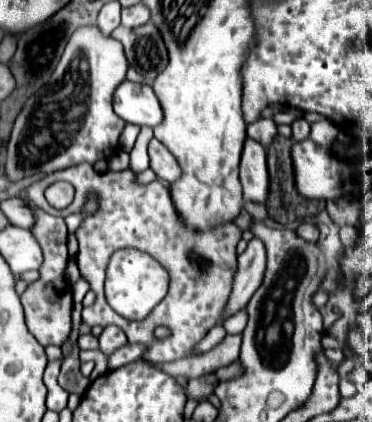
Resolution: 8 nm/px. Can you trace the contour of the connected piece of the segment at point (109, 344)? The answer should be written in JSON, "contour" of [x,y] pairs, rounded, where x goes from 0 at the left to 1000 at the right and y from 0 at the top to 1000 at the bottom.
{"contour":[[[293,773],[266,796],[266,810],[272,810],[272,834],[288,844],[288,839],[304,839],[309,829],[320,829],[325,820],[336,820],[341,815],[341,801],[336,801],[336,791],[331,791],[325,777]]]}

